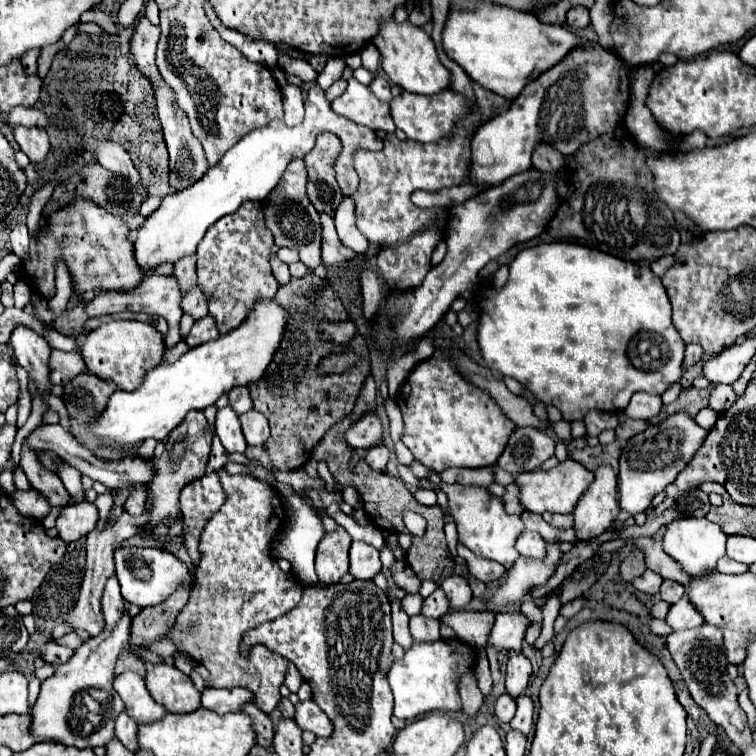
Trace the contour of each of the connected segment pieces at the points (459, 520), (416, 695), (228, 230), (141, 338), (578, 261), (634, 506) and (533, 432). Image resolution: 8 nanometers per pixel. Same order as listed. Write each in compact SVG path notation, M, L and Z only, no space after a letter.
M432 472L429 479L438 484L448 496L448 512L456 520L458 540L464 546L468 546L476 556L499 562L506 569L510 568L520 556L518 550L516 550L516 538L524 530L522 520L518 516L506 514L504 506L502 506L502 500L492 496L492 494L488 494L482 488L462 486L462 484L446 486L446 484L442 484L440 475L437 472Z
M444 640L414 642L404 658L394 660L388 672L388 684L394 694L394 716L402 720L414 720L432 710L458 710L462 706L456 680L460 674L474 668L474 650L464 646L464 654Z
M246 202L234 214L220 218L220 222L212 224L206 236L202 238L196 250L198 284L208 296L208 310L216 318L220 334L238 328L248 318L258 300L274 298L278 282L276 278L272 278L268 262L272 244L274 240L270 230L264 226L260 202Z
M112 320L96 330L90 330L80 346L80 354L86 362L88 372L98 378L114 382L120 390L132 392L140 386L140 378L156 368L164 358L164 336L152 326L134 320Z
M559 240L558 242L543 243L518 252L514 262L510 264L508 282L502 288L484 286L480 290L480 296L478 296L478 306L480 306L480 316L478 316L476 338L478 338L480 356L484 358L486 366L490 370L500 372L502 376L510 376L510 378L522 382L540 402L554 404L562 412L562 418L566 422L582 420L584 414L592 408L604 410L604 412L620 412L628 406L632 394L642 392L642 390L648 392L648 394L662 394L670 384L678 382L680 376L682 376L682 368L680 368L682 366L682 338L676 332L676 328L672 326L672 308L670 308L670 300L666 296L666 290L664 290L660 278L654 276L652 270L646 268L646 266L644 266L644 272L642 272L642 268L636 266L634 262L618 260L618 258L608 256L604 252L590 250L582 244Z
M684 412L668 416L664 422L650 426L648 430L636 434L626 442L620 456L620 474L618 474L618 506L630 516L642 514L652 498L662 492L668 484L674 482L676 474L688 464L692 454L704 442L706 432Z
M516 428L498 458L498 466L514 476L530 472L554 456L554 444L554 438L540 428Z

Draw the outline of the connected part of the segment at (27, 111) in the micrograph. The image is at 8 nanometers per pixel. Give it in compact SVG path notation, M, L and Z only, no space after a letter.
M14 106L8 112L8 122L10 126L15 128L17 126L39 126L45 127L48 124L48 116L40 110L32 110L32 108L22 108L22 106Z

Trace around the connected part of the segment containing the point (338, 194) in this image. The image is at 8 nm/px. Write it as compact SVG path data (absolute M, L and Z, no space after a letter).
M320 134L316 146L310 154L304 156L308 170L308 198L318 212L334 216L344 194L336 184L332 162L340 152L340 140L334 134Z

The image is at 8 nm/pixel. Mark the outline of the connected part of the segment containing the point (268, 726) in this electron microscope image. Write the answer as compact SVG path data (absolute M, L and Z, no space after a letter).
M252 702L244 704L240 708L240 712L248 714L252 718L252 730L256 732L256 744L270 746L272 744L272 734L274 734L272 720L262 710L258 710L258 706L252 706Z

